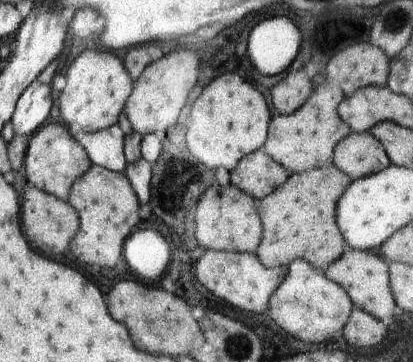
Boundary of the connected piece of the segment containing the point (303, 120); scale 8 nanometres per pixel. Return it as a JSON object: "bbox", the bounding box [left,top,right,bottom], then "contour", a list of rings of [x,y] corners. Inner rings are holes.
{"bbox":[263,82,351,173],"contour":[[[324,82],[292,114],[276,114],[271,117],[263,150],[289,173],[304,172],[333,164],[336,145],[345,139],[351,130],[338,116],[338,105],[345,94],[337,86]]]}

